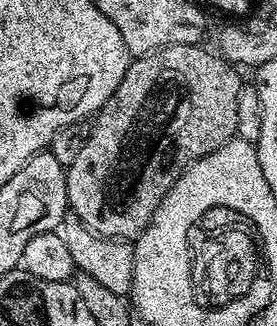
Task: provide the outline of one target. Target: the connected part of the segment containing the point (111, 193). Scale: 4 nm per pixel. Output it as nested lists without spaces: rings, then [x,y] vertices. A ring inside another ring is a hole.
[[[204,45],[195,46],[162,46],[161,49],[153,51],[152,54],[143,54],[134,57],[130,61],[127,72],[115,88],[115,92],[107,101],[102,104],[92,119],[89,135],[79,151],[79,157],[75,159],[75,164],[71,164],[65,171],[65,187],[67,188],[67,200],[72,217],[77,218],[93,234],[99,234],[102,238],[114,240],[133,240],[138,234],[142,234],[147,228],[147,224],[153,218],[153,214],[159,208],[163,196],[175,184],[175,180],[191,163],[197,162],[203,156],[215,152],[229,141],[237,132],[237,113],[239,112],[239,92],[243,85],[243,79],[237,75],[238,67],[230,64],[221,57],[220,53],[204,50]]]

